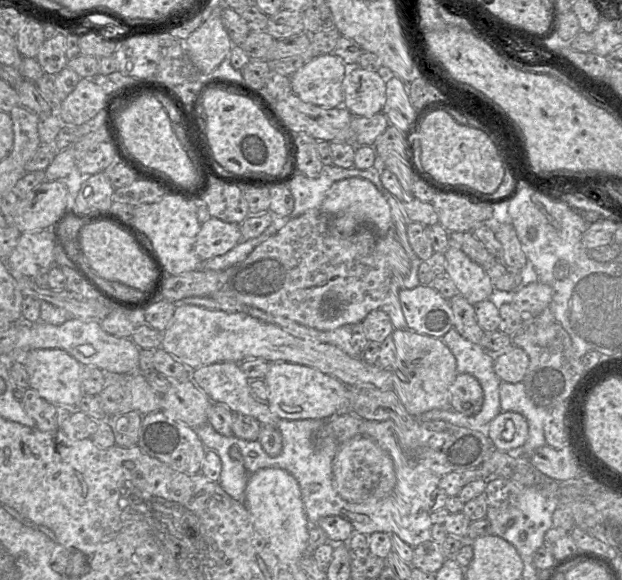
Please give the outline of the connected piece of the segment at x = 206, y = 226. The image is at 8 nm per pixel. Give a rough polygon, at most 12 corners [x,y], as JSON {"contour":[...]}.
{"contour":[[210,218],[195,252],[201,261],[222,256],[241,241],[238,224]]}

